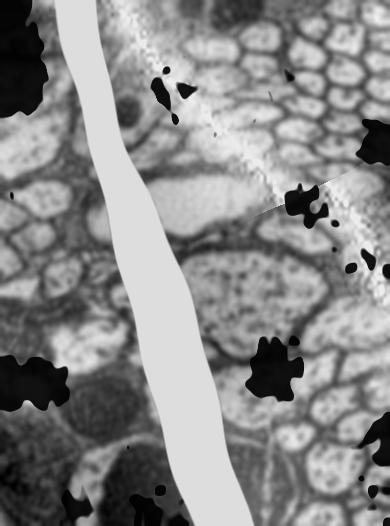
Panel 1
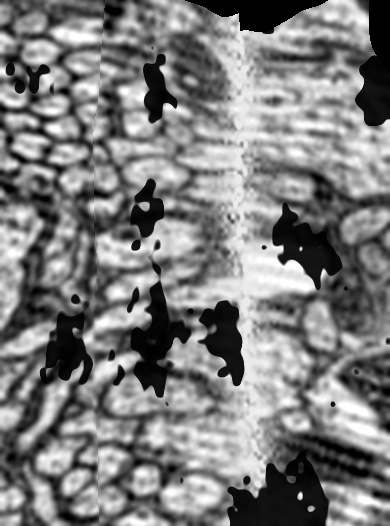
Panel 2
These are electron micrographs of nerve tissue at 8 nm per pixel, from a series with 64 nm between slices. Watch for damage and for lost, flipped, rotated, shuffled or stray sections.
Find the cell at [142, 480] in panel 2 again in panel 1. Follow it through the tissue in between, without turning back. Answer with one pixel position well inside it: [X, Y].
[328, 407]

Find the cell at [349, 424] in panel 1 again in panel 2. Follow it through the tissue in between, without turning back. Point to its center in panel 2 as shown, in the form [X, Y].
[110, 501]

